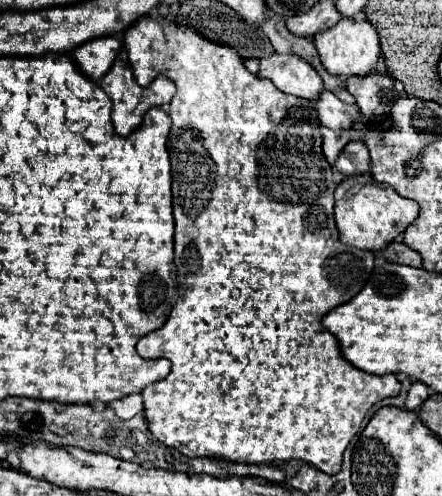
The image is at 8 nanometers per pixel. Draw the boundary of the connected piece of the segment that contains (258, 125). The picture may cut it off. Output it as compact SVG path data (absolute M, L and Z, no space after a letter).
M141 17L135 25L131 25L125 33L125 47L129 55L129 63L137 83L147 87L159 75L169 77L177 93L169 103L169 117L173 121L169 133L169 155L171 155L171 175L173 175L173 217L175 217L175 267L177 267L177 281L179 281L179 295L181 301L175 303L167 323L141 337L137 343L137 353L143 359L169 359L171 373L141 391L143 395L143 413L149 425L149 431L163 441L167 447L177 449L187 457L221 457L231 463L275 463L287 459L305 461L319 471L335 475L341 471L343 451L349 441L357 435L361 421L365 419L367 411L385 397L399 395L399 381L395 375L371 375L365 371L355 369L341 357L337 339L323 329L321 317L329 313L333 307L341 305L343 301L353 299L363 285L367 283L373 271L375 255L371 251L361 251L349 245L343 245L337 237L337 227L333 219L333 191L337 187L335 173L327 163L321 151L321 123L317 119L317 111L311 107L309 101L281 93L269 79L259 79L257 75L249 73L243 65L239 53L231 47L217 45L213 41L203 39L189 27L179 27L163 17Z

